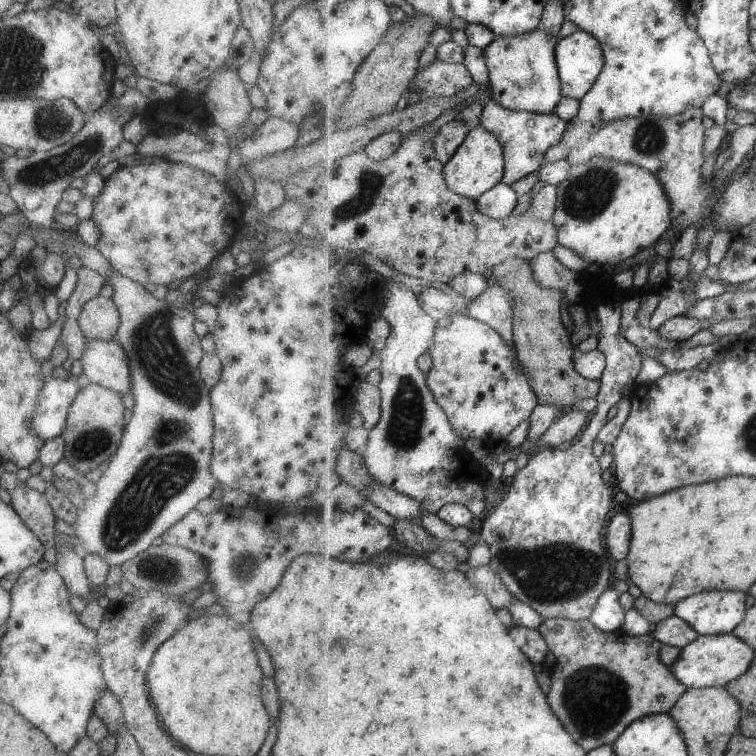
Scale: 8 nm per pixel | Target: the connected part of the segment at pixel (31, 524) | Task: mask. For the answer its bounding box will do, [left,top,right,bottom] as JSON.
[10,482,58,549]

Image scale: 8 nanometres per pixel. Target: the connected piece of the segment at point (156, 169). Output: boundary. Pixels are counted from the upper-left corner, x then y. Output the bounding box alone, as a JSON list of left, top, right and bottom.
[92,157,245,286]

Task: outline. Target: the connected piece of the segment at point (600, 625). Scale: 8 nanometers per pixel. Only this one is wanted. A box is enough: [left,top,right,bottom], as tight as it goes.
[591,587,626,632]

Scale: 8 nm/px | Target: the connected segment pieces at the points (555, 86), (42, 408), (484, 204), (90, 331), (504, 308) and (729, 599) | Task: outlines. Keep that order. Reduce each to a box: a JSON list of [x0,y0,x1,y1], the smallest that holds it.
[[487,29,564,114],[32,375,85,442],[477,183,520,220],[78,296,120,341],[470,283,516,347],[677,591,748,635]]

